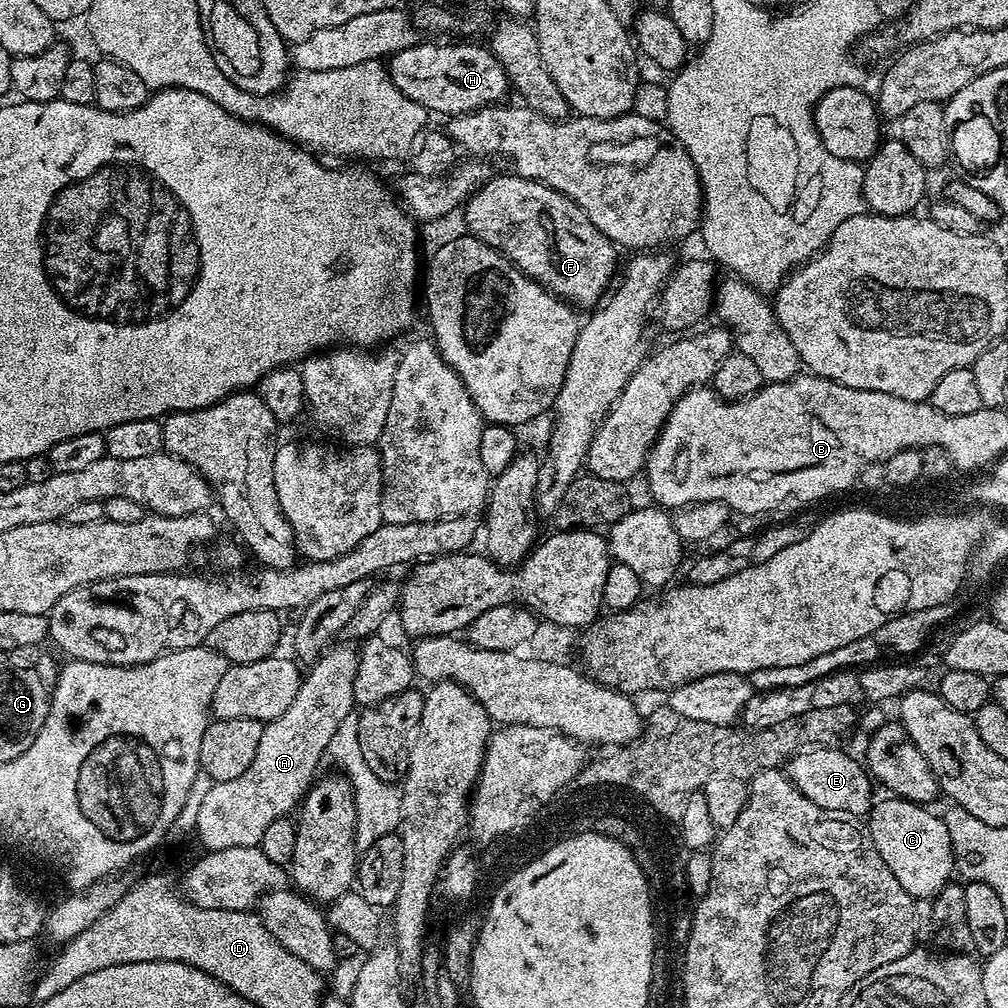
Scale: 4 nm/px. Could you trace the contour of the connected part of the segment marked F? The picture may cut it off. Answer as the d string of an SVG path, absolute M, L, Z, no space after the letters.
M515 174L496 176L493 180L486 181L480 192L476 190L471 193L463 205L462 214L464 224L468 227L465 229L471 235L485 240L490 247L512 261L519 272L523 272L569 305L581 304L582 307L591 309L599 305L602 297L609 291L608 283L616 272L617 245L606 238L606 234L602 234L598 226L590 222L590 218L586 218L586 214L572 199L546 186L541 180L527 180L525 176Z

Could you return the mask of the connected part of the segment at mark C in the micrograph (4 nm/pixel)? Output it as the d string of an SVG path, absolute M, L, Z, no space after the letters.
M899 798L877 799L870 809L870 815L866 820L866 827L878 854L882 854L882 862L890 866L890 874L898 878L898 882L905 886L912 884L936 884L943 886L953 879L954 857L952 855L952 832L934 813L928 812L927 807L914 804L911 800Z

